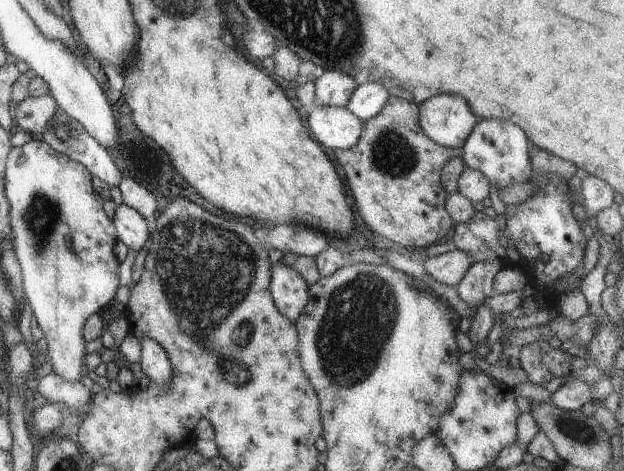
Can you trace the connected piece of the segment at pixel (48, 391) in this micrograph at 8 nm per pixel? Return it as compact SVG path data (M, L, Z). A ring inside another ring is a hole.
M51 372L38 380L36 391L48 402L59 406L68 412L81 412L84 404L90 400L88 383L86 381L70 382Z

